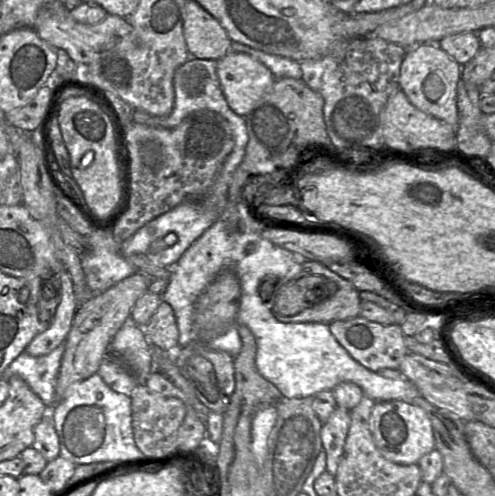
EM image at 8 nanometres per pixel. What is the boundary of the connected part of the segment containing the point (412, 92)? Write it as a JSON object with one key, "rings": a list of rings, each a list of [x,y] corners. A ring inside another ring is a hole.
{"rings":[[[419,44],[413,48],[407,49],[406,51],[406,54],[404,56],[404,59],[400,67],[399,88],[404,92],[404,94],[407,96],[408,100],[412,103],[412,105],[414,105],[416,108],[418,108],[422,112],[428,115],[431,115],[439,120],[442,120],[446,122],[447,124],[451,125],[452,127],[455,127],[455,133],[456,133],[456,126],[458,124],[458,110],[457,110],[457,103],[456,103],[457,102],[457,85],[461,78],[461,74],[462,74],[462,66],[458,64],[454,59],[452,59],[437,44]]]}

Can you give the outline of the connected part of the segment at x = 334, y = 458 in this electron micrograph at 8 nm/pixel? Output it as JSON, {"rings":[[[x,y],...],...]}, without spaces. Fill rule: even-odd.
{"rings":[[[336,407],[328,421],[322,426],[321,439],[323,450],[326,452],[327,456],[326,471],[333,476],[336,475],[338,470],[340,457],[344,451],[350,424],[350,411]]]}

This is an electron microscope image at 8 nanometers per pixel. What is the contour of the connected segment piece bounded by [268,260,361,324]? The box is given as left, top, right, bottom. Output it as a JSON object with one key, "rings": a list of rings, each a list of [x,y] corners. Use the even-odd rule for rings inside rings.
{"rings":[[[305,261],[300,272],[291,280],[306,276],[323,276],[334,282],[336,292],[324,296],[313,303],[313,306],[294,316],[283,316],[277,311],[275,293],[268,290],[269,309],[274,317],[282,323],[325,323],[348,320],[360,316],[361,298],[359,291],[348,280],[317,261]]]}

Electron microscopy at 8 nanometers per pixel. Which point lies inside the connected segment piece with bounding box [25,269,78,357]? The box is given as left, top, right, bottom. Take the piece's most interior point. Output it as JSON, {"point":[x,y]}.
{"point":[44,343]}

